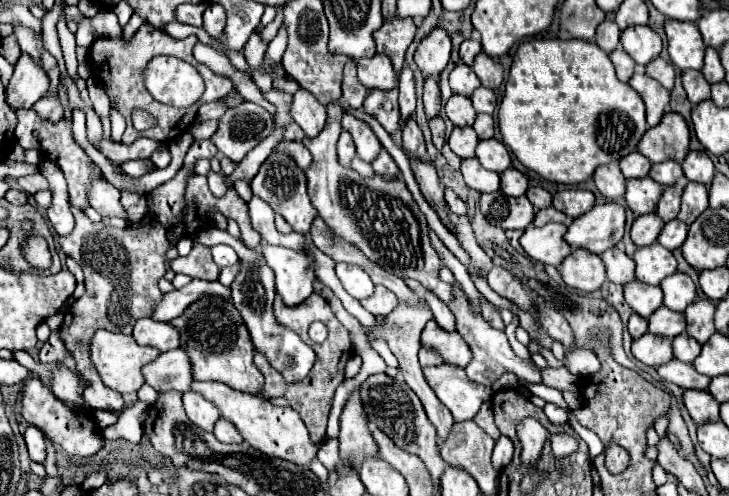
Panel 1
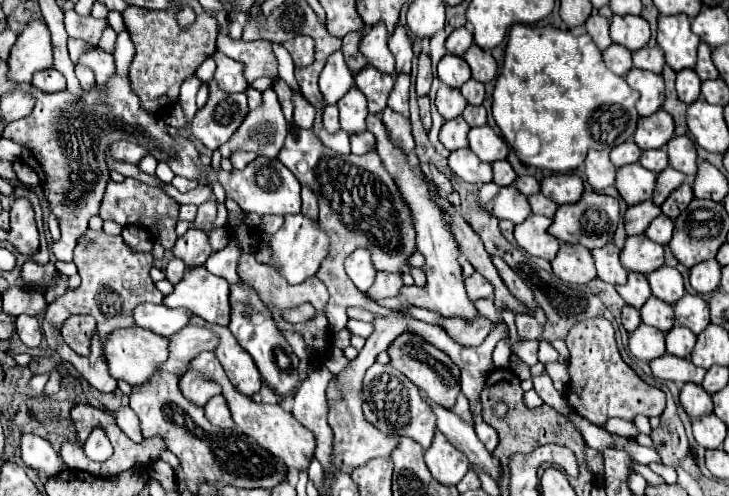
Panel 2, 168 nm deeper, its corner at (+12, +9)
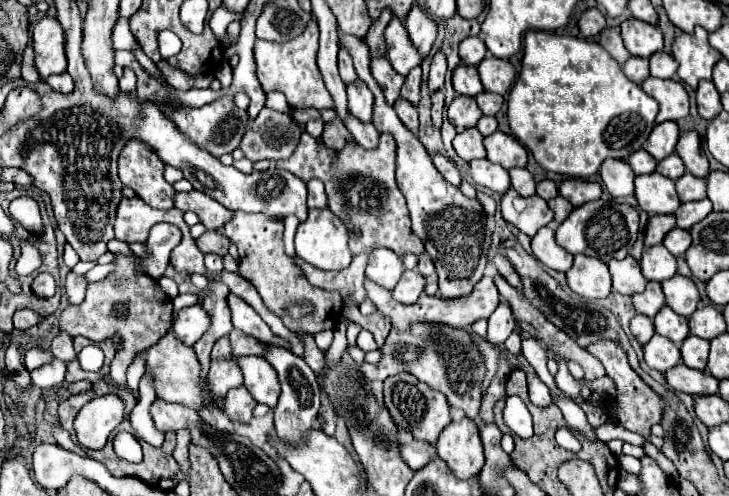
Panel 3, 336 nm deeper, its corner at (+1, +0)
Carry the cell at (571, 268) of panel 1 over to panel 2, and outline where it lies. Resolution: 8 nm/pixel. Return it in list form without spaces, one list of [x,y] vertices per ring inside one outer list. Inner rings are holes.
[[[562,243],[556,259],[552,261],[554,275],[566,283],[588,283],[596,277],[592,253],[586,247]]]

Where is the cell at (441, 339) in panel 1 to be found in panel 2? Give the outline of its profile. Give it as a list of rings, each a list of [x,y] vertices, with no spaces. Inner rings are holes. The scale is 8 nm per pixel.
[[[480,317],[474,323],[468,323],[464,319],[440,319],[438,325],[460,345],[464,347],[476,347],[480,345],[486,335],[492,329],[492,321],[488,321],[486,317]]]

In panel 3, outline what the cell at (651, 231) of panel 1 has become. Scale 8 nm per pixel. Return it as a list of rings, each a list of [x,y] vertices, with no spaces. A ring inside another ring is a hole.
[[[669,214],[651,216],[649,224],[647,224],[647,230],[645,230],[645,246],[661,244],[663,238],[667,236],[667,232],[673,230],[675,226],[677,226],[675,224],[675,216],[669,216]]]

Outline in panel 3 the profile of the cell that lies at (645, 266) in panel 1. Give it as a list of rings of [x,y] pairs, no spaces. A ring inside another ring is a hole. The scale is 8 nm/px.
[[[663,244],[645,248],[639,264],[641,264],[643,276],[647,280],[655,280],[655,282],[663,282],[663,280],[675,276],[675,272],[677,272],[675,256],[671,252],[667,252],[667,248]]]

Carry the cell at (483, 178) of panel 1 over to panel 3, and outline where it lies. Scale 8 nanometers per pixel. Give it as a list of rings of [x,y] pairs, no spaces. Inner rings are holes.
[[[485,158],[483,160],[471,160],[469,166],[471,166],[471,176],[473,176],[475,184],[485,186],[485,188],[489,188],[501,196],[511,188],[509,172],[503,166],[493,164]]]

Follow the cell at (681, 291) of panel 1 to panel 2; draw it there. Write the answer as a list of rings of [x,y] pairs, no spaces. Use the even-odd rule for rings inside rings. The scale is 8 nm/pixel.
[[[660,267],[652,273],[646,275],[652,295],[656,295],[658,299],[674,305],[682,295],[684,295],[684,281],[678,269],[674,267]]]

